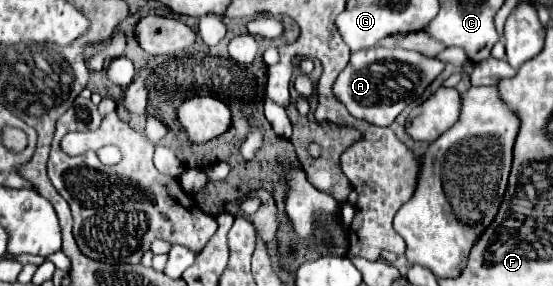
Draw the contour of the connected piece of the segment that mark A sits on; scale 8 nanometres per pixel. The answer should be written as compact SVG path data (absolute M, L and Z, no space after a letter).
M404 48L360 50L350 56L348 66L340 72L332 90L334 96L338 96L338 102L342 102L354 118L374 126L390 126L394 118L444 70L444 66L446 64L436 58L428 58Z

